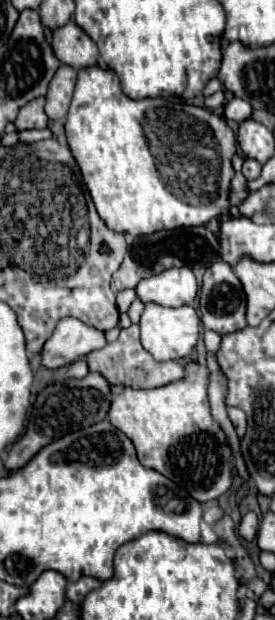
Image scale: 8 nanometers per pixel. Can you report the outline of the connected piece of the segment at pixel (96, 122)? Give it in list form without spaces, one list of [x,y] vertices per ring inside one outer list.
[[[85,67],[77,77],[65,133],[81,173],[85,169],[85,185],[95,209],[111,231],[139,237],[155,231],[205,225],[229,209],[229,181],[233,177],[231,157],[237,151],[235,133],[221,117],[205,107],[169,99],[129,99],[121,91],[113,71]]]

